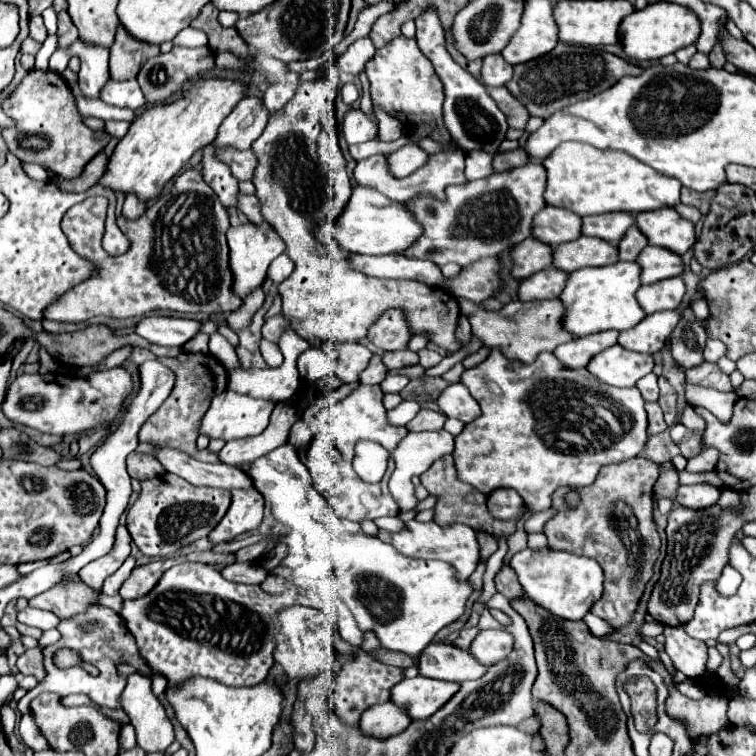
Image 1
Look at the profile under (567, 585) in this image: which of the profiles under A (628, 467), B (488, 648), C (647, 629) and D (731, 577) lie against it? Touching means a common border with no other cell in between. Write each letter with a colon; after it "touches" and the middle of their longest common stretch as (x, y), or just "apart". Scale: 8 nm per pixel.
A: touches (588, 558)
B: apart
C: apart
D: apart

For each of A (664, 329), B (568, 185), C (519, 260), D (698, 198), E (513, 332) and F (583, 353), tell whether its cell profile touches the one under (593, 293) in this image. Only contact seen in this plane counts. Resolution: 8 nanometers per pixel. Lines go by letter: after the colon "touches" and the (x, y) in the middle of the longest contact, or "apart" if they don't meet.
A: touches (633, 326)
B: apart
C: apart
D: apart
E: touches (560, 319)
F: touches (597, 332)

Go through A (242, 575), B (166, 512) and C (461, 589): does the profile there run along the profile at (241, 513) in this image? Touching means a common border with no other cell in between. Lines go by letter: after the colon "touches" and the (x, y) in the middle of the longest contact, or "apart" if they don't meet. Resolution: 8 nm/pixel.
A: apart
B: touches (224, 514)
C: touches (259, 493)

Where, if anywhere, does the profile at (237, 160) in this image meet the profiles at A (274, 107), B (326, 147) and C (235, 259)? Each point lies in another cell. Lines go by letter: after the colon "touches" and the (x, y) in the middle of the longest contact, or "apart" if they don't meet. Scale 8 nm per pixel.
A: apart
B: touches (257, 163)
C: apart

